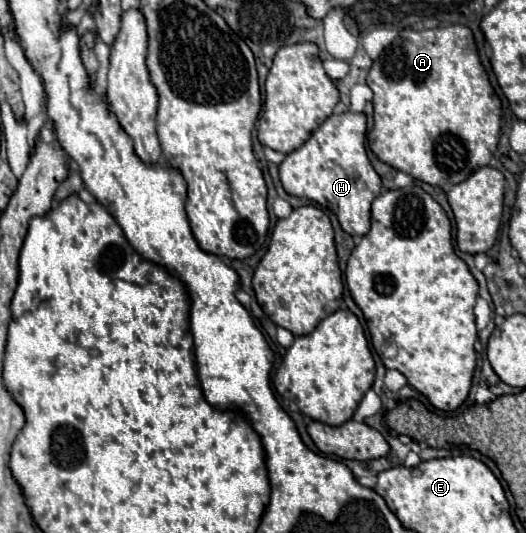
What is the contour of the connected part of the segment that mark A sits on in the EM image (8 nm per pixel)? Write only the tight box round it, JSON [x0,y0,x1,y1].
[367,25,503,187]

